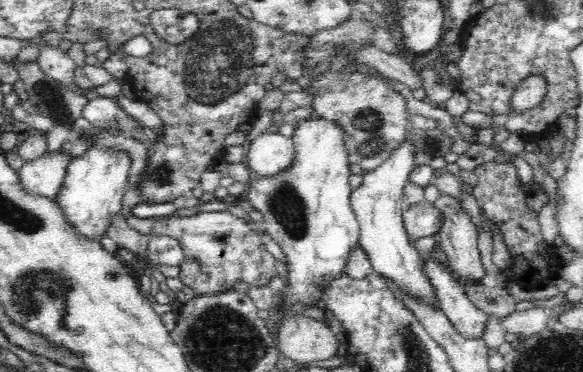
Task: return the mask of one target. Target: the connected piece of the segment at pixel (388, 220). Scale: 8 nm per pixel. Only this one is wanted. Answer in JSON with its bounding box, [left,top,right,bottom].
[351,133,437,306]

